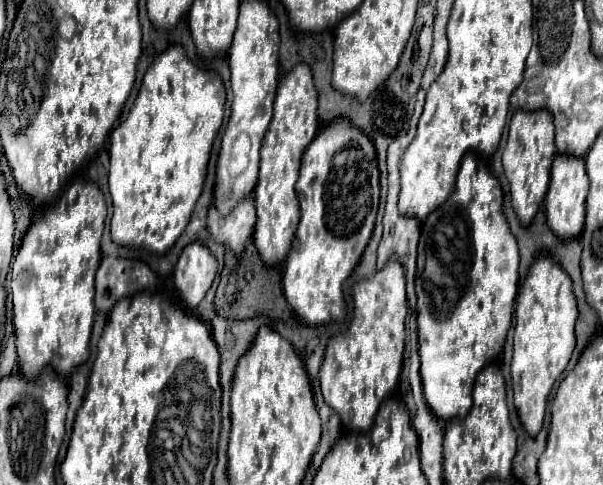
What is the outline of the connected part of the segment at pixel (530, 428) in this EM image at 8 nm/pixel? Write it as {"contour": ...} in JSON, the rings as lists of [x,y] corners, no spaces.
{"contour":[[[539,255],[525,279],[525,283],[519,289],[517,305],[515,305],[515,351],[511,359],[511,379],[513,379],[513,401],[517,415],[523,423],[525,433],[533,437],[533,433],[541,431],[543,417],[545,417],[545,405],[547,397],[551,393],[553,383],[557,377],[565,371],[571,353],[575,349],[575,319],[577,319],[577,303],[571,291],[571,279],[569,275],[551,259]]]}

